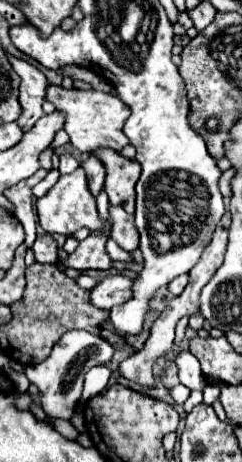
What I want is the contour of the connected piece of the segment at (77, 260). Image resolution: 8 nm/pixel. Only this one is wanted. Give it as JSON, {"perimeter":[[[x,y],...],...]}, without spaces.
{"perimeter":[[[94,232],[79,243],[75,253],[71,253],[65,261],[67,267],[85,271],[85,269],[111,269],[113,261],[105,251],[105,232]]]}

